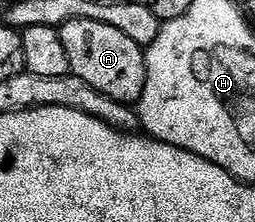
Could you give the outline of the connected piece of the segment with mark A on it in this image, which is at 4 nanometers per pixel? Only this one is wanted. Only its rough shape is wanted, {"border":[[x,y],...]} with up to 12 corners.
{"border":[[111,24],[59,29],[73,77],[116,102],[145,87],[145,50]]}

